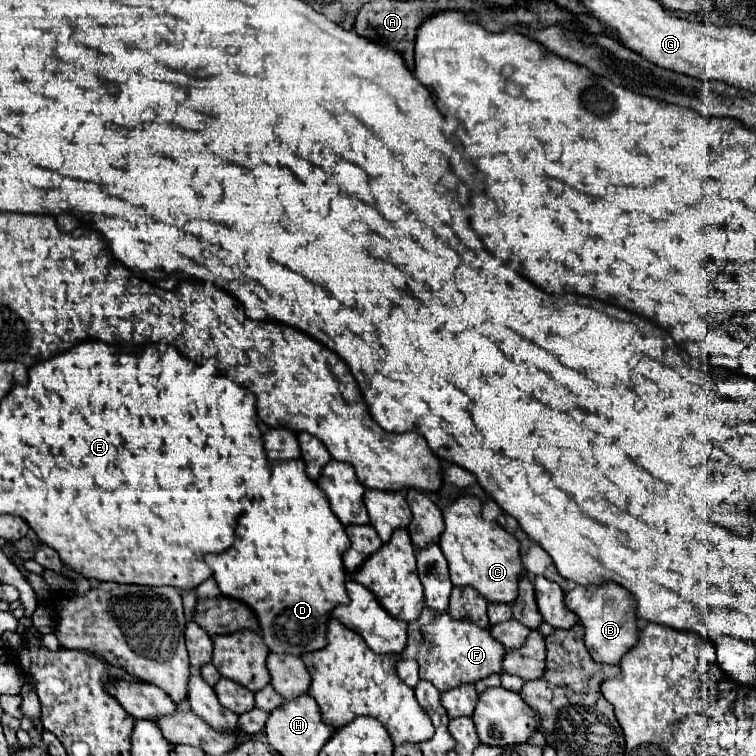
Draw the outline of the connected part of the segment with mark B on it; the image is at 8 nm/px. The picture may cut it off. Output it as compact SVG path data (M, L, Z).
M617 583L579 585L565 593L565 605L577 613L579 621L585 625L585 645L595 661L619 665L621 657L637 643L637 603L625 587Z

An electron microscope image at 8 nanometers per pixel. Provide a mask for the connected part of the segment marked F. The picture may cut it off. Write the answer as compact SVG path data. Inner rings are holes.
M429 607L423 609L421 617L409 623L409 641L403 659L415 659L419 663L419 677L431 681L439 691L455 689L463 683L477 683L493 673L503 673L501 663L507 649L493 639L489 629L481 629L469 621L455 621L449 613L435 615Z

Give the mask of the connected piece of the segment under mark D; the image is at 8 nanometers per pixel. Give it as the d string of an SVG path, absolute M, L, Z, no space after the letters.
M291 459L271 465L271 481L263 489L263 507L255 513L243 513L235 529L233 545L219 555L205 555L205 563L213 571L213 579L225 597L243 601L255 611L261 625L261 635L271 653L303 655L319 651L327 645L329 613L337 605L347 605L345 591L347 573L343 567L343 553L349 547L345 527L331 511L327 497L319 491L319 485L307 477L303 459Z

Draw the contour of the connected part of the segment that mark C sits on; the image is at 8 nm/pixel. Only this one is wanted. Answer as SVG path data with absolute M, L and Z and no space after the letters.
M471 495L459 497L447 509L443 509L443 519L445 531L441 535L439 547L449 563L453 585L469 585L491 603L515 603L519 575L525 573L519 553L519 541L495 521L485 521L481 517L481 501Z

